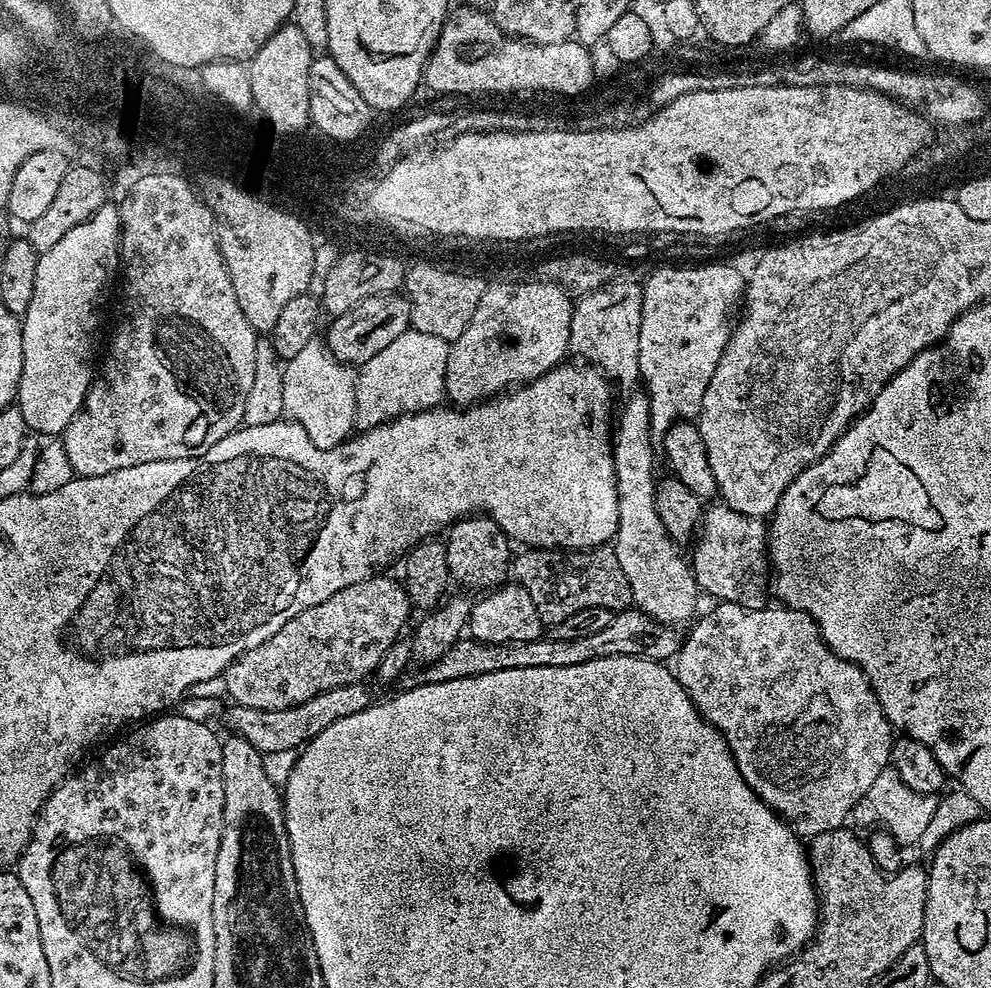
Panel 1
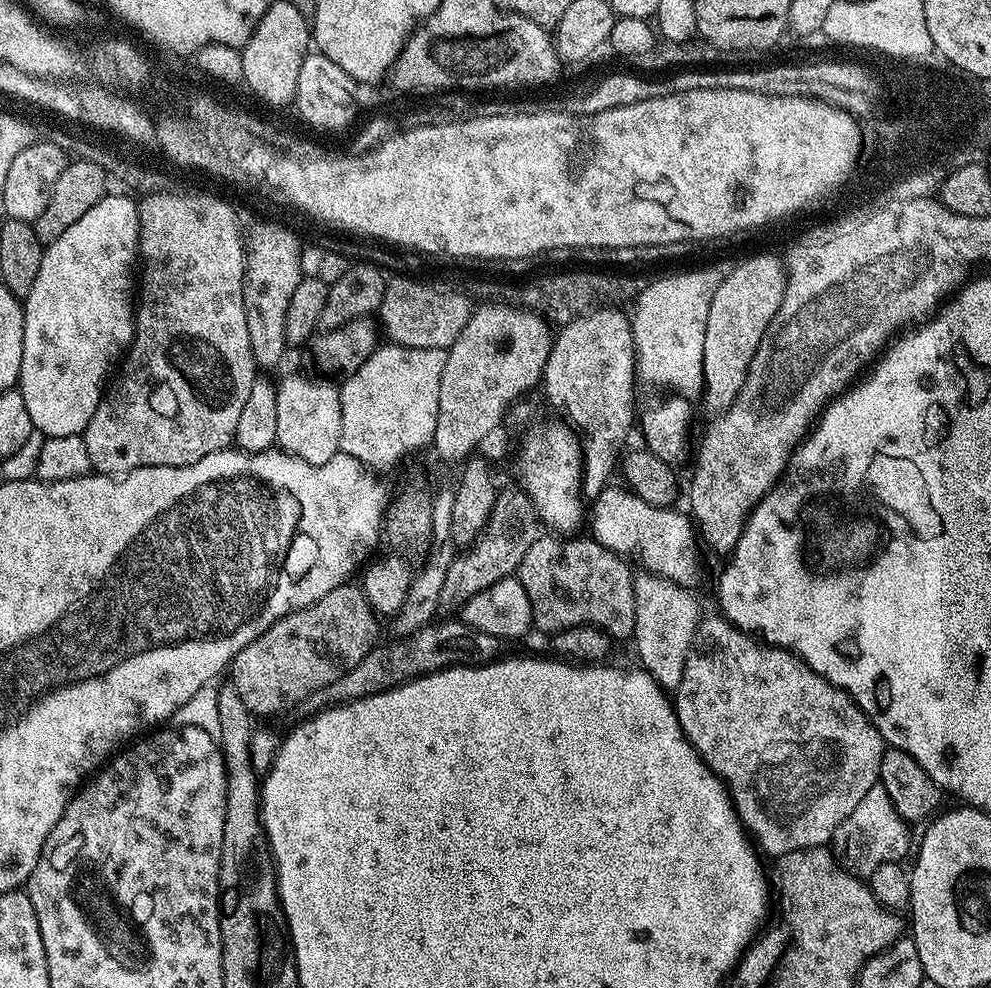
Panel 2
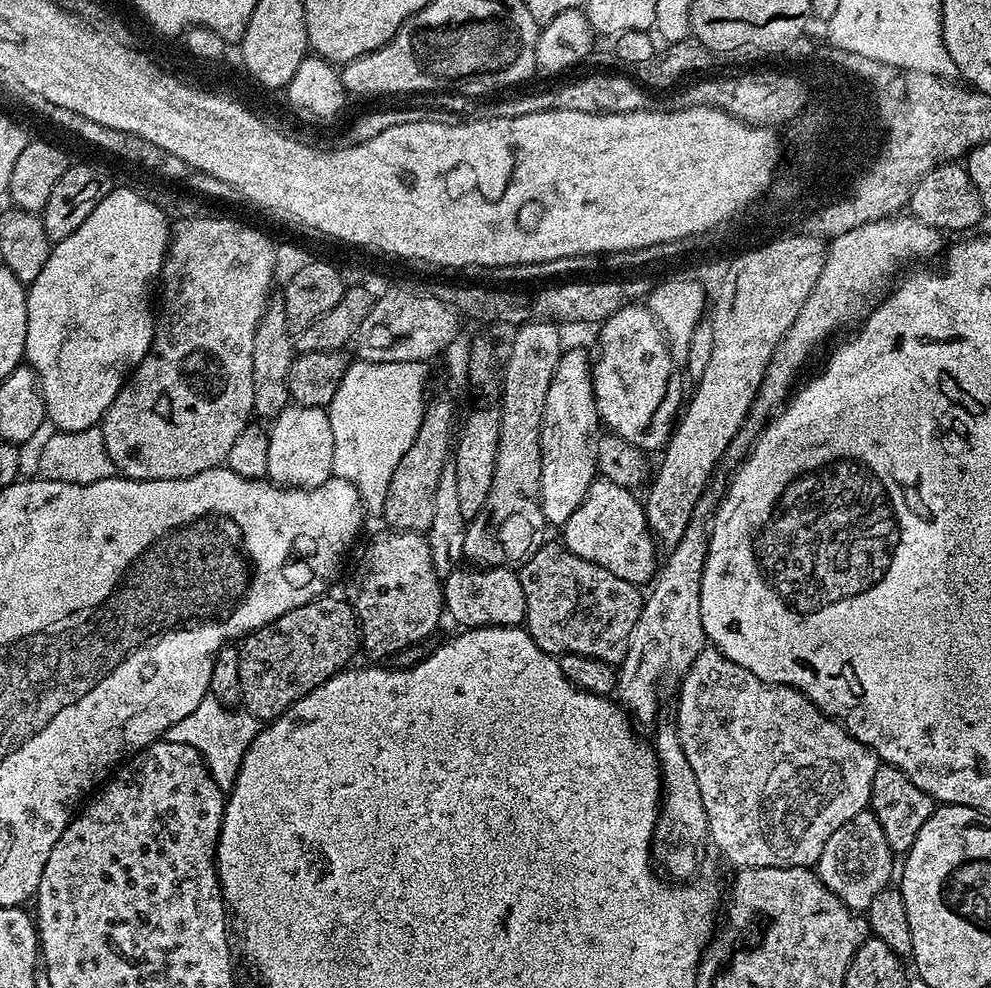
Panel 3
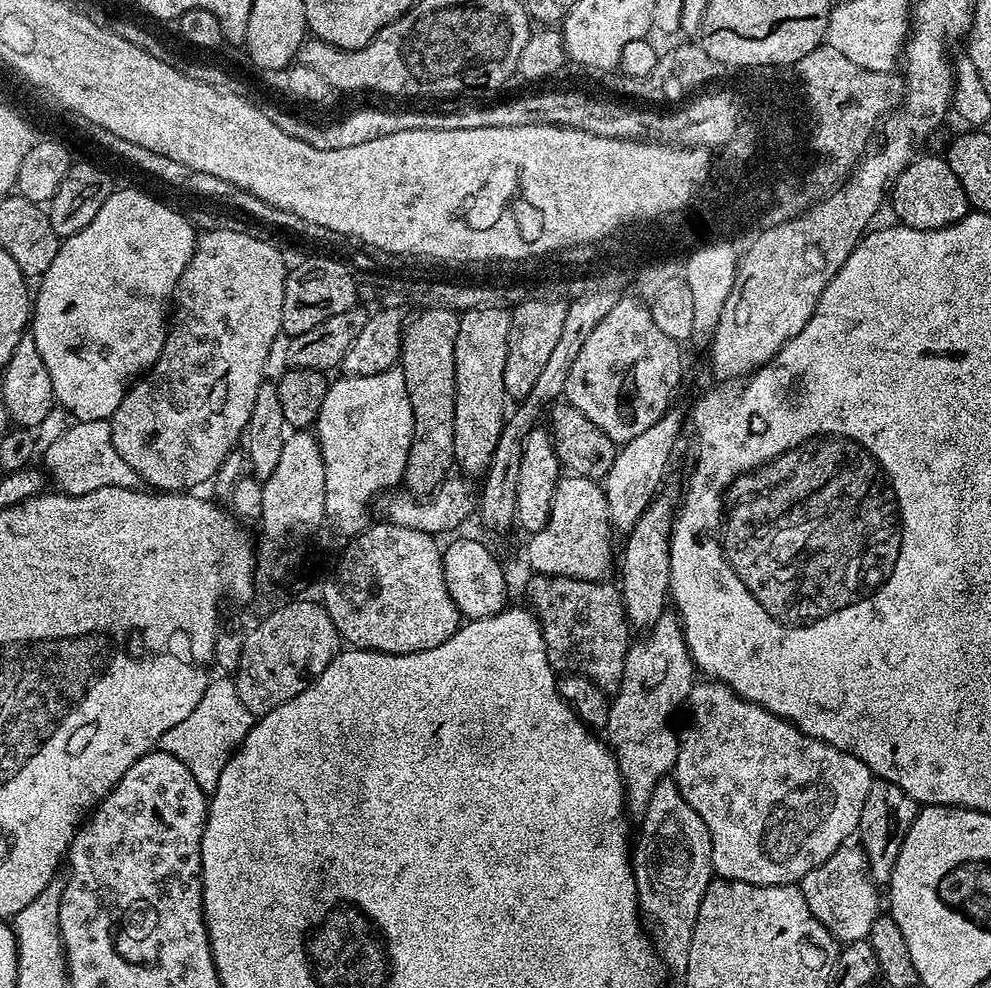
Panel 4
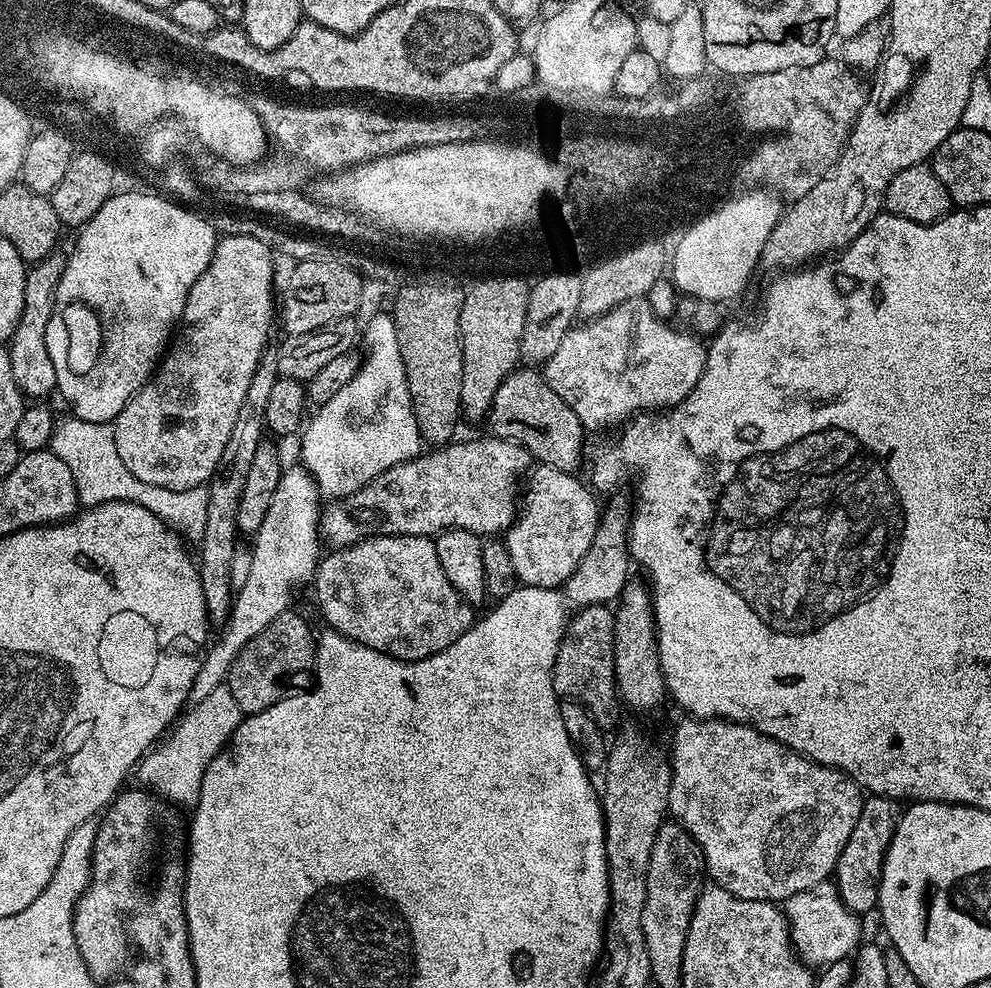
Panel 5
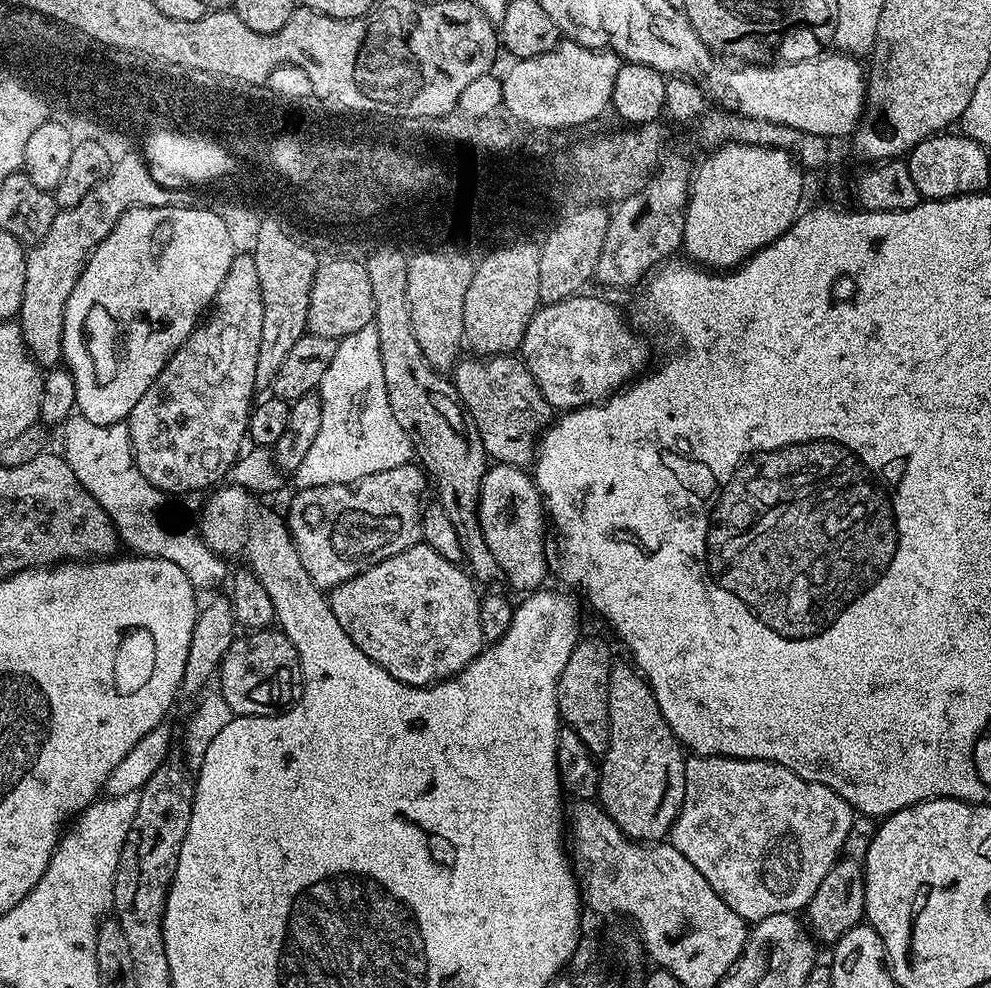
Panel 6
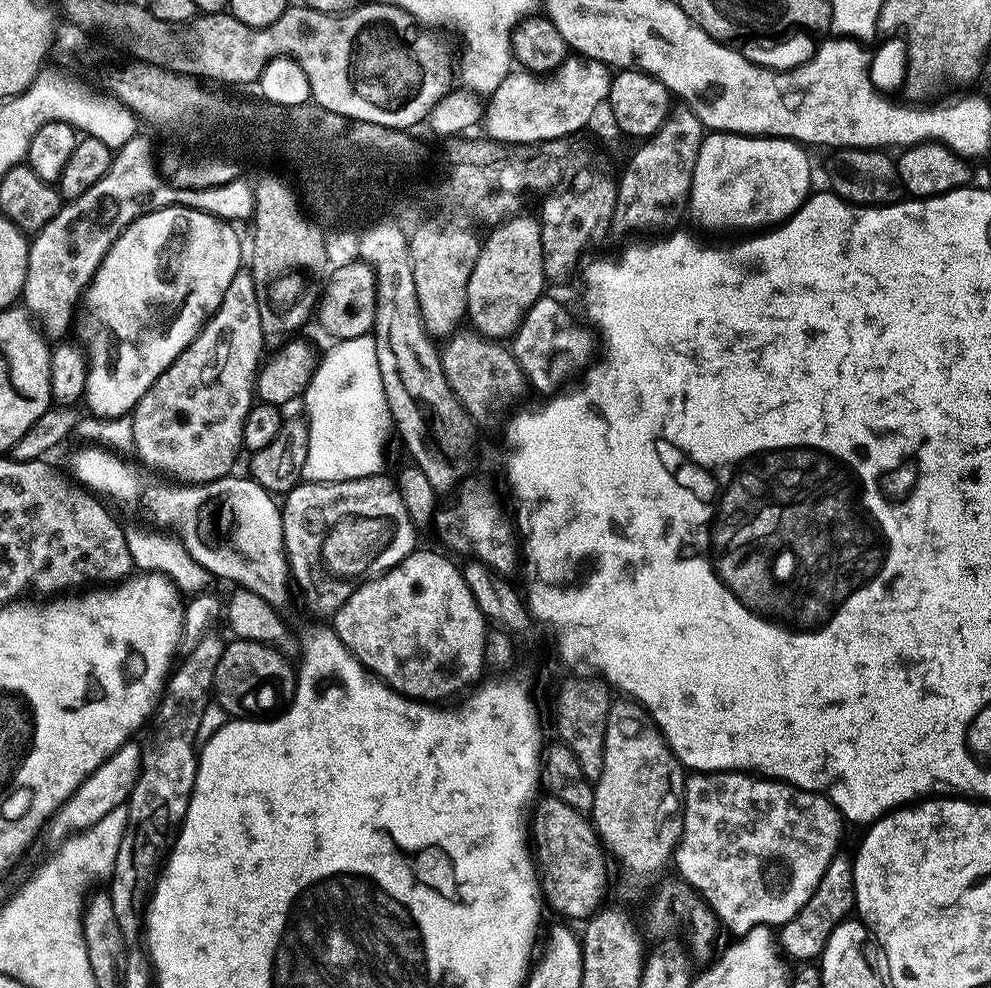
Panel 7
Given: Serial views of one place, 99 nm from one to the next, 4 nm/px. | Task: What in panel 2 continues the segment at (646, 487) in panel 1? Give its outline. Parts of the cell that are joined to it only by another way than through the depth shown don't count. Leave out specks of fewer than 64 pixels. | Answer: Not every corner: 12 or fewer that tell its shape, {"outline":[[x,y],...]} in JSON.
{"outline":[[634,578],[641,667],[681,684],[702,614],[683,585]]}

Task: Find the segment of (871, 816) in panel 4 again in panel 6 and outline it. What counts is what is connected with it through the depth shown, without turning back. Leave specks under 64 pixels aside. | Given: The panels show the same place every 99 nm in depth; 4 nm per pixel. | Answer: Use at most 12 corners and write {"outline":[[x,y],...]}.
{"outline":[[860,814],[806,915],[828,946],[865,919],[877,821]]}

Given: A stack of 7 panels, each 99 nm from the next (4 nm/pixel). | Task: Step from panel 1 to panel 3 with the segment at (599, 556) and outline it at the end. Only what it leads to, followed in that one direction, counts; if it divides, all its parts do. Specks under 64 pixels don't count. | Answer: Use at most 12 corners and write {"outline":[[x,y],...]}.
{"outline":[[560,542],[518,569],[543,652],[624,663],[637,585]]}

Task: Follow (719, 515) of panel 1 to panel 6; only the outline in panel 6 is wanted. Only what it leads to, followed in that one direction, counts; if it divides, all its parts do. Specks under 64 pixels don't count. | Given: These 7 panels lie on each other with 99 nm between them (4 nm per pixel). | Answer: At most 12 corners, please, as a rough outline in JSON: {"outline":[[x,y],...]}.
{"outline":[[518,464],[488,477],[486,546],[520,594],[548,576],[546,505]]}

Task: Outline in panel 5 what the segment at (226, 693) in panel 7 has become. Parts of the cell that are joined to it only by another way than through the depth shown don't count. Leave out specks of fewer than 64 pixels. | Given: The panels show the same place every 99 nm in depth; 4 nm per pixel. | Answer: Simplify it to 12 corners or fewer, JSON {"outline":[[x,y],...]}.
{"outline":[[295,610],[233,658],[241,713],[289,695],[313,667],[314,632]]}

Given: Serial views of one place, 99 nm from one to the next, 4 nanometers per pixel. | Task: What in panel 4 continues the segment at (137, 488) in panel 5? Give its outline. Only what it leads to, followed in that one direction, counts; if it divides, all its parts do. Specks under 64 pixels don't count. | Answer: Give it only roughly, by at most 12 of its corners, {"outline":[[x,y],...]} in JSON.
{"outline":[[107,420],[69,423],[42,449],[66,496],[140,488]]}

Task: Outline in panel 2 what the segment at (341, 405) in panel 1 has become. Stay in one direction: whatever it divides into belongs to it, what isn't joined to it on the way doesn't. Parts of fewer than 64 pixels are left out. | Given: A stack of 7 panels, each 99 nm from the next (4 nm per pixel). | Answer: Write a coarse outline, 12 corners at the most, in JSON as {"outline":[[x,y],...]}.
{"outline":[[288,376],[277,385],[275,443],[324,465],[339,455],[339,389]]}

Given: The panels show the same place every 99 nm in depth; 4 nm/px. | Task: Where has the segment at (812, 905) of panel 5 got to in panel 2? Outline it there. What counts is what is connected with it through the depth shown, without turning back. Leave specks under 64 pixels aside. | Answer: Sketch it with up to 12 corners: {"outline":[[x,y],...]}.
{"outline":[[880,783],[846,814],[830,844],[861,877],[903,861],[909,825]]}

